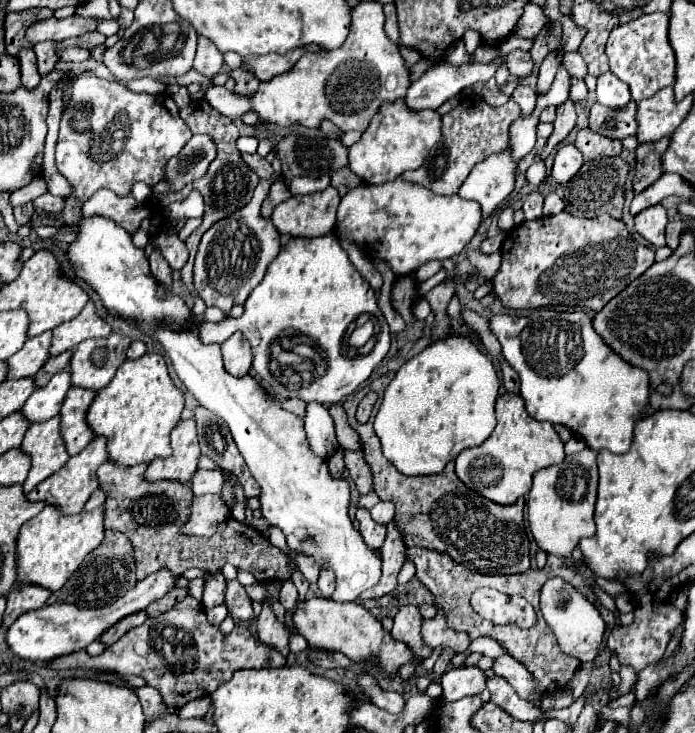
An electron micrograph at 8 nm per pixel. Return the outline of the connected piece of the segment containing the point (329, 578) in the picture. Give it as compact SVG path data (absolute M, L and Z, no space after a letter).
M321 570L317 586L319 586L319 590L321 590L321 594L325 598L331 598L331 594L335 590L335 576L333 576L333 572L331 570Z

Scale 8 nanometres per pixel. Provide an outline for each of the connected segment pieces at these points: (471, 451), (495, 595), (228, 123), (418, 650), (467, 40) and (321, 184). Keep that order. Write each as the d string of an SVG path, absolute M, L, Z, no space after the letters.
M503 394L495 406L497 426L491 436L477 448L467 448L455 458L455 472L477 494L497 504L513 504L531 490L531 478L537 470L561 464L565 458L563 442L553 424L539 422L525 412L525 404L517 394Z
M493 588L473 592L471 606L477 614L495 624L517 624L519 628L529 628L535 624L533 606L525 598L507 596Z
M193 100L187 108L181 110L181 118L189 124L189 128L193 130L193 134L209 134L215 144L217 144L217 158L211 162L207 174L197 180L197 184L193 186L197 192L201 192L203 200L205 200L205 214L203 214L203 224L191 232L191 236L185 240L189 252L191 252L191 258L189 262L185 264L185 268L181 270L181 278L183 282L187 284L187 288L191 290L191 294L195 292L193 288L193 256L197 252L197 246L199 246L199 240L203 236L203 232L207 232L207 228L211 228L215 222L231 216L237 208L243 208L251 196L253 196L253 190L255 186L259 184L259 176L255 174L253 168L249 168L245 162L243 162L243 156L241 152L237 150L237 138L239 138L239 130L237 126L233 124L233 120L229 120L227 116L221 116L213 106L209 106L205 100Z
M407 604L407 606L401 606L399 612L395 614L395 626L391 630L391 636L395 640L405 642L409 648L413 648L413 652L419 658L427 658L433 650L421 644L419 628L421 628L421 614L413 604Z
M467 30L467 32L463 34L462 40L469 54L472 54L476 50L477 44L481 44L481 38L479 38L479 36L481 36L481 34L479 34L477 30Z
M327 174L323 176L303 176L303 178L293 178L289 182L291 194L313 194L321 192L331 184L331 178Z

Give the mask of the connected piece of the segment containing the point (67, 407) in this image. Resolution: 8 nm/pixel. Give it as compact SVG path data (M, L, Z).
M73 386L65 396L59 416L61 416L61 432L65 436L65 446L69 448L71 456L81 452L95 438L93 428L87 424L87 410L93 398L95 398L93 390L77 386Z

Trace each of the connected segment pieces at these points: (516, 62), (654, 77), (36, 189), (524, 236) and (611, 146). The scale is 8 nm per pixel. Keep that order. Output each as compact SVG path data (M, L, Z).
M513 50L505 56L505 64L509 68L509 74L511 76L527 76L533 68L533 60L531 60L531 54L529 52L523 52L523 50Z
M653 12L613 28L609 36L607 56L609 56L611 72L619 80L629 84L629 90L635 102L641 102L653 96L659 88L675 82L675 52L669 44L667 28L669 28L669 14Z
M41 178L41 180L33 180L33 184L29 184L29 186L25 186L25 188L19 188L19 190L15 190L15 192L11 192L9 204L11 204L11 208L23 206L23 204L27 204L27 202L33 202L33 200L35 200L37 196L41 196L45 190L47 190L47 184L45 184L43 178Z
M559 212L555 216L543 216L531 222L523 222L509 230L501 246L501 270L493 278L493 290L499 294L503 306L507 308L557 308L557 310L591 310L601 312L603 306L615 298L625 286L639 278L653 262L655 252L649 246L635 244L629 238L623 220L615 220L609 214L597 218L577 218L569 212Z
M591 128L577 132L575 146L583 152L585 160L595 160L595 158L603 158L603 156L619 156L623 150L621 140L605 138L601 134L593 132Z

